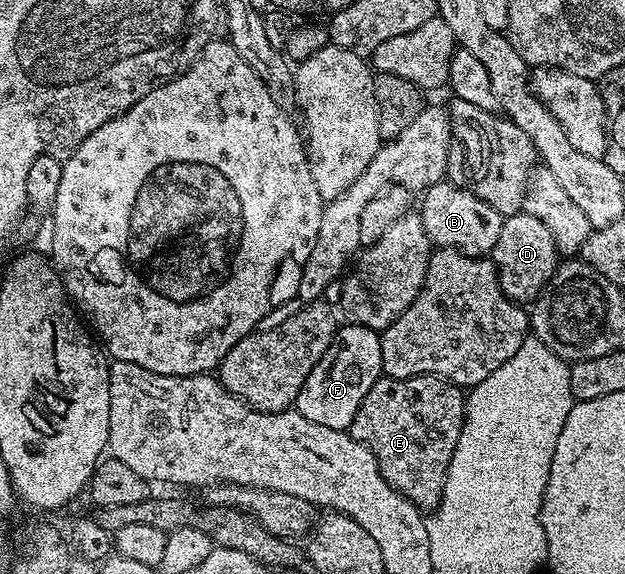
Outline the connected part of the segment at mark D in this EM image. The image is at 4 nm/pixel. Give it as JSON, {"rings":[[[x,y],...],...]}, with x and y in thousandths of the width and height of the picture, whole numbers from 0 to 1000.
{"rings":[[[837,366],[824,376],[805,382],[800,415],[794,415],[787,451],[797,474],[797,502],[802,514],[824,526],[854,526],[885,484],[888,469],[896,460],[896,441],[877,394],[870,394],[864,380],[851,380],[851,373]]]}

